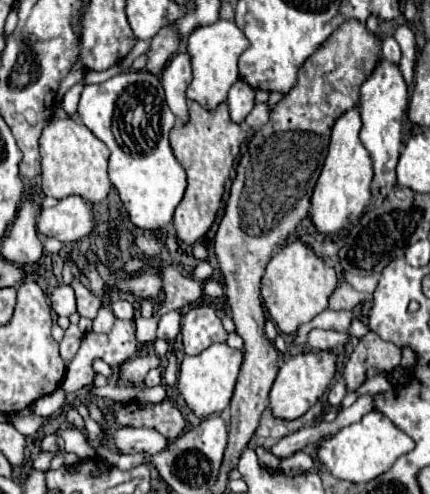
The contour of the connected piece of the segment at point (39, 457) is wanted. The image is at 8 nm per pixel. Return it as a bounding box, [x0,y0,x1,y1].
[32,451,58,473]

